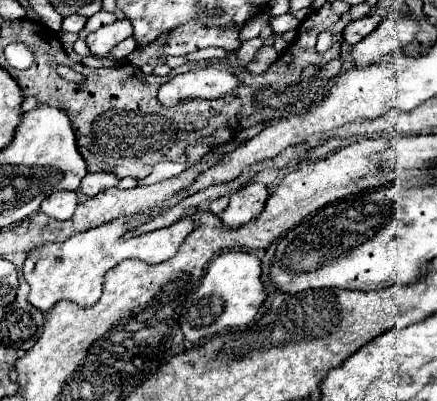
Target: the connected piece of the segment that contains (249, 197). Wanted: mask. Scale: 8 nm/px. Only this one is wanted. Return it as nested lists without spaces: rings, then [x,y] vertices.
[[[251,182],[245,188],[231,194],[229,206],[221,214],[221,220],[231,228],[243,226],[243,224],[251,222],[253,218],[257,218],[257,214],[263,210],[267,198],[269,198],[269,188],[259,182]]]

